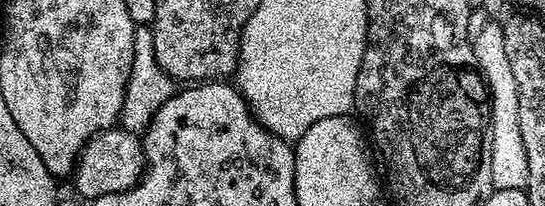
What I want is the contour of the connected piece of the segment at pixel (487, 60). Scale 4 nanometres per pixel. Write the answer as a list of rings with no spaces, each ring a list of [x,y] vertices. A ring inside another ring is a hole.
[[[491,20],[488,26],[479,30],[479,35],[474,35],[473,45],[479,73],[487,79],[487,89],[491,99],[491,136],[489,145],[491,148],[491,175],[493,176],[493,187],[497,190],[505,188],[524,189],[529,176],[529,164],[525,156],[525,144],[521,144],[521,112],[519,111],[519,93],[517,92],[517,80],[513,80],[513,68],[509,68],[509,56],[505,56],[505,36],[503,27],[497,21]]]

